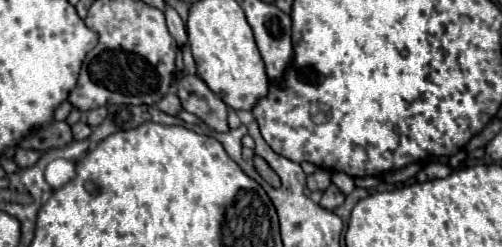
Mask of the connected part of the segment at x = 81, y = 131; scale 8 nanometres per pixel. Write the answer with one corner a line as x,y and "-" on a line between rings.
82,119
82,121
78,121
76,125
72,125
72,133
74,133
74,139
76,139
76,141
82,141
82,139
88,139
88,137
90,137
92,127

